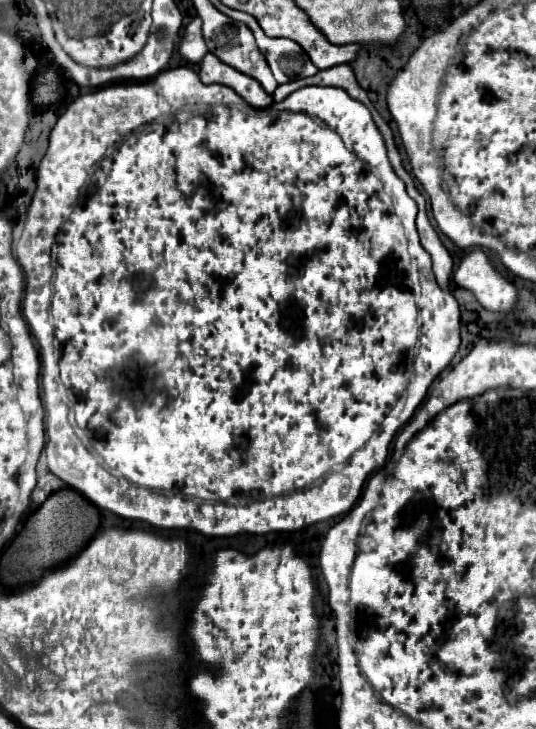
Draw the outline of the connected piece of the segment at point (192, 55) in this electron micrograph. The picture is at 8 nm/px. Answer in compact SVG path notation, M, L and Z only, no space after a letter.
M194 18L186 26L186 32L182 36L182 42L180 42L178 50L190 62L200 62L204 58L204 54L208 52L208 46L206 46L204 36L202 36L202 22L200 22L200 18Z

